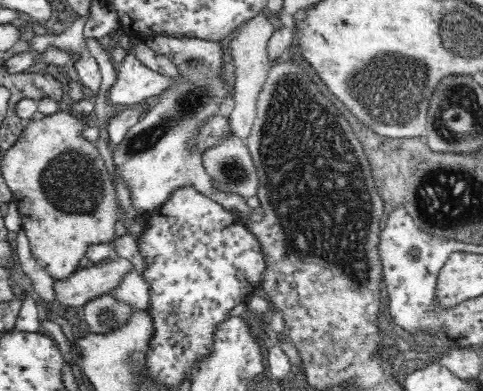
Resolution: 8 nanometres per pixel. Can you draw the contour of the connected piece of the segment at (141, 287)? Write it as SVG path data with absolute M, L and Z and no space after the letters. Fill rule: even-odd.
M135 269L128 270L121 280L106 292L106 298L112 304L128 304L130 308L146 310L149 296L149 284L147 284L139 272Z

